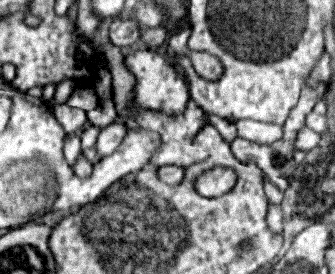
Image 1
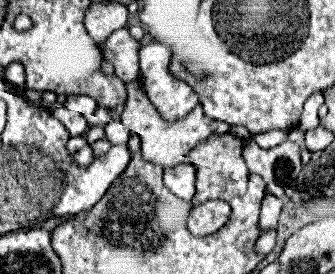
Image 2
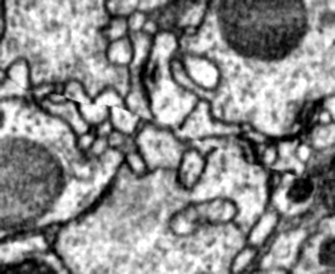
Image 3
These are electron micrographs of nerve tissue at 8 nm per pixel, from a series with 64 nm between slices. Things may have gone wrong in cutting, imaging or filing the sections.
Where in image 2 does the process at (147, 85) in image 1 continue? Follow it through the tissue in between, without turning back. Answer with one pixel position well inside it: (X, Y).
(172, 99)

